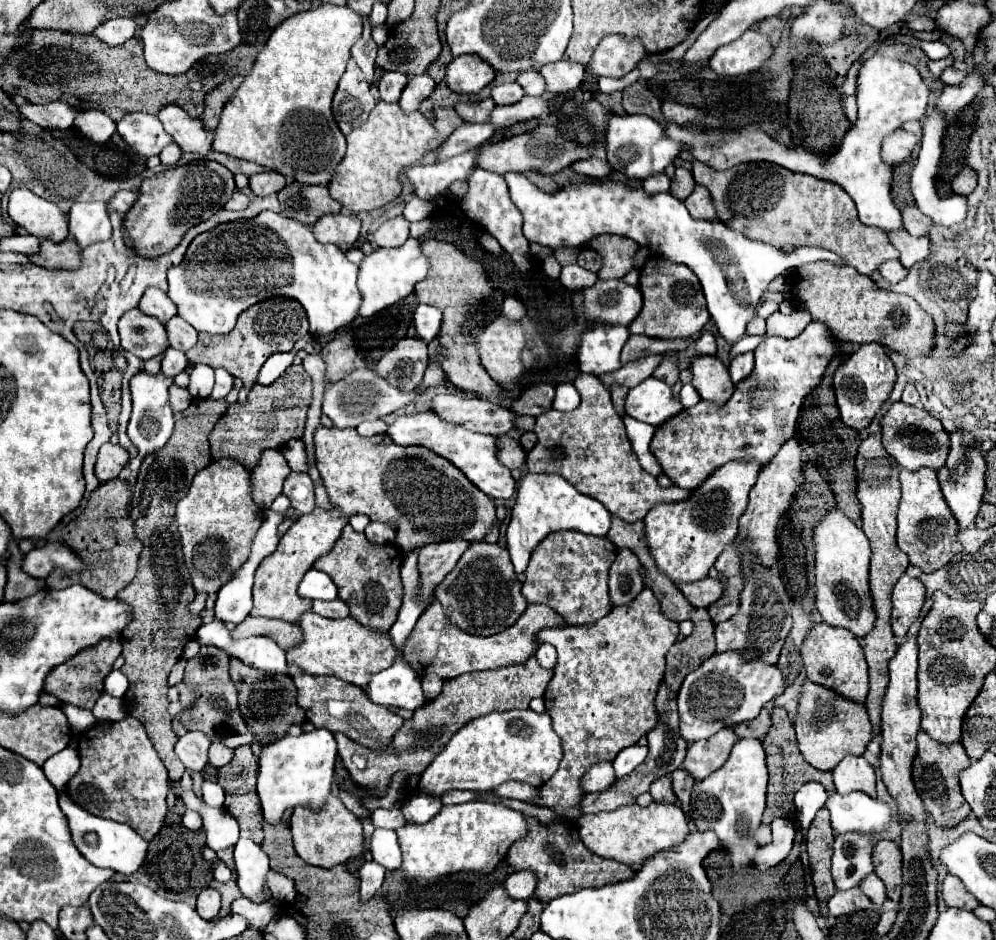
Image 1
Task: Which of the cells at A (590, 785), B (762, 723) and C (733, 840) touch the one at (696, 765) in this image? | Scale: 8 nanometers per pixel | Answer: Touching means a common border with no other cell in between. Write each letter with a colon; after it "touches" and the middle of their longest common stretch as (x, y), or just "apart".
A: apart
B: touches (736, 732)
C: touches (721, 765)

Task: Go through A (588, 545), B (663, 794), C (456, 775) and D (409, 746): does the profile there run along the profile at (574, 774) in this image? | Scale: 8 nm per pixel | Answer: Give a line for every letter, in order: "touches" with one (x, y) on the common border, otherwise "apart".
A: touches (592, 622)
B: apart
C: touches (561, 746)
D: touches (548, 682)

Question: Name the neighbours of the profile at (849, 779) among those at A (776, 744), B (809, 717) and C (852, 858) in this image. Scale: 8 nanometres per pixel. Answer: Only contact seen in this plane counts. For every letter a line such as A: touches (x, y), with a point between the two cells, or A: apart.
A: touches (833, 782)
B: touches (844, 756)
C: apart

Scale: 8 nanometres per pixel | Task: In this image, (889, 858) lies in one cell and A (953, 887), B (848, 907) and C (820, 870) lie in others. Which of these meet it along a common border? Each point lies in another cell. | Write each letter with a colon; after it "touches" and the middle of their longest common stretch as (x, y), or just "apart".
A: apart
B: apart
C: apart

